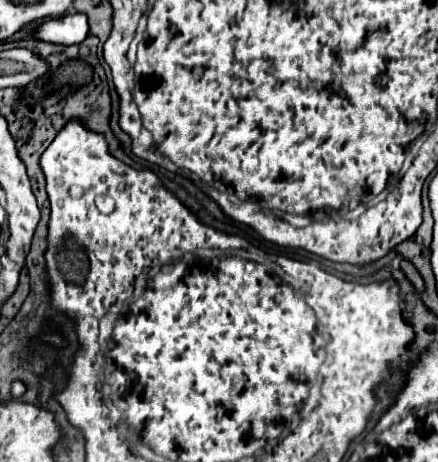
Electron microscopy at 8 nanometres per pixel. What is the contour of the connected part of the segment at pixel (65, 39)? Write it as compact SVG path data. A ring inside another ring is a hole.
M67 14L59 20L49 20L33 34L33 38L51 42L51 44L81 44L89 36L89 22L85 14Z

